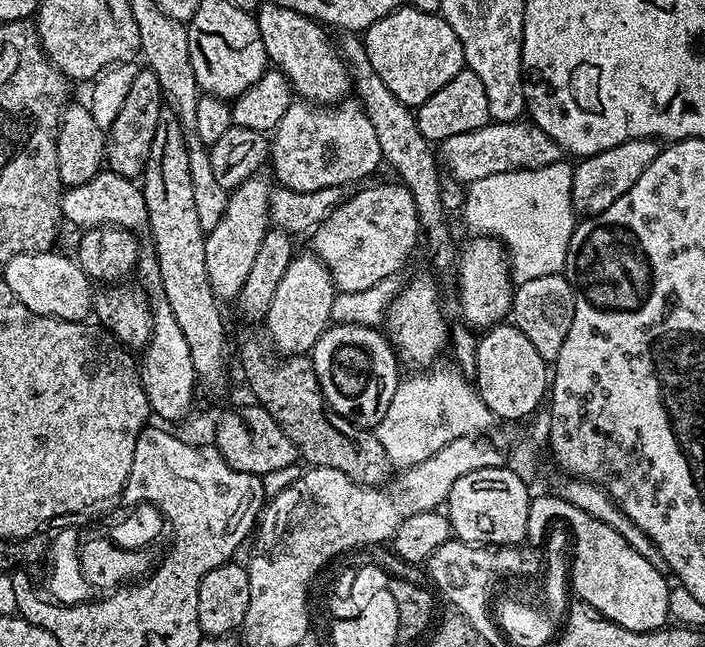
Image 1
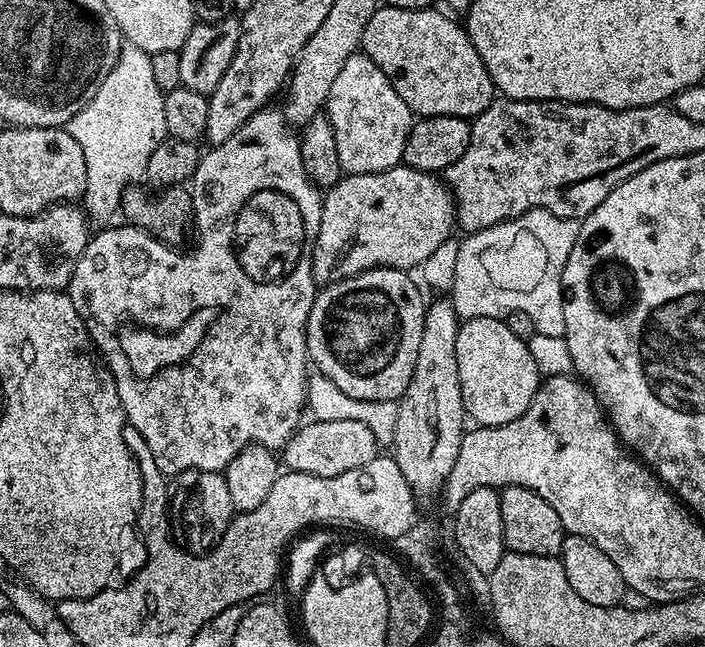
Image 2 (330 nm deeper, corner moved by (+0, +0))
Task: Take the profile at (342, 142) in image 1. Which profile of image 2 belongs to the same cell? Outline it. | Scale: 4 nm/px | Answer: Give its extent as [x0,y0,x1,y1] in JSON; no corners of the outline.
[326,54,414,176]

